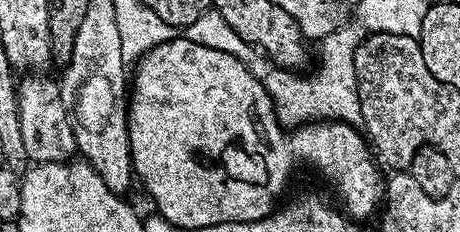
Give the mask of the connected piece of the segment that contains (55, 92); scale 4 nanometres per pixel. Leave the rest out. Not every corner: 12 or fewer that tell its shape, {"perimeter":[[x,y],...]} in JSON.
{"perimeter":[[28,74],[16,97],[29,161],[77,155],[60,85]]}

